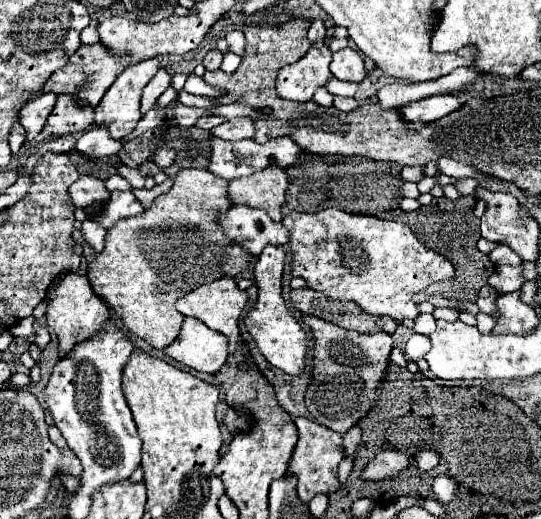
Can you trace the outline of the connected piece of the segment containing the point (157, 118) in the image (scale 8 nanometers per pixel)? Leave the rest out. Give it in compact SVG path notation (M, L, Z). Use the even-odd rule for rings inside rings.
M152 107L148 113L146 113L146 117L136 125L136 129L126 137L122 138L120 141L125 142L131 139L134 139L144 133L144 131L148 131L148 129L154 129L154 127L158 127L160 123L162 123L162 117L164 117L164 109L158 109L158 107Z

